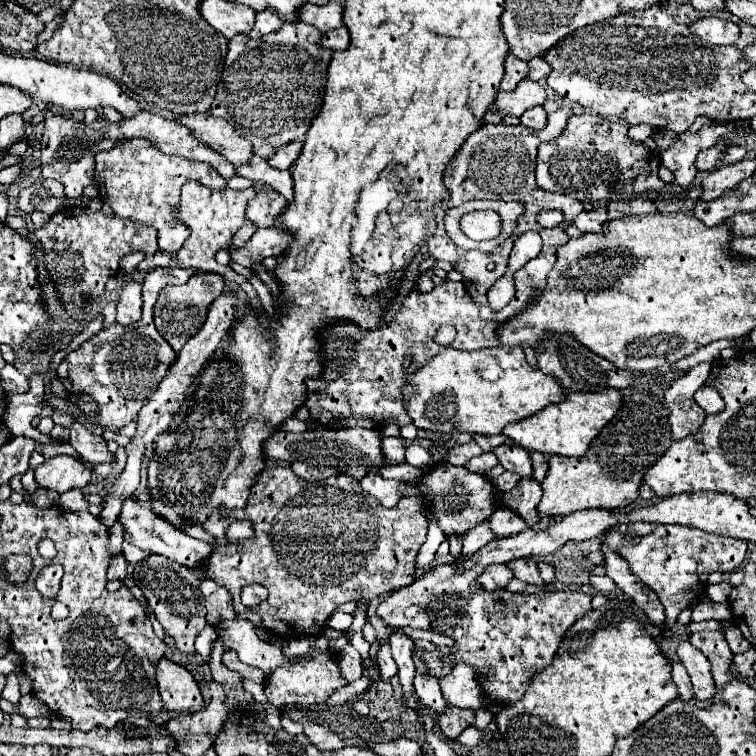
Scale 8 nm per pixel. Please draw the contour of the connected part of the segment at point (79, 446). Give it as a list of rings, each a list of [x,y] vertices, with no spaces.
[[[76,421],[70,427],[70,445],[78,451],[80,457],[92,463],[110,463],[114,459],[114,455],[106,449],[106,441],[98,435],[92,435]]]

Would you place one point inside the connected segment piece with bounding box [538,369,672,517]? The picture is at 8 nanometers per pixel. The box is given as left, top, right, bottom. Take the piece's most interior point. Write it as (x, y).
(609, 476)

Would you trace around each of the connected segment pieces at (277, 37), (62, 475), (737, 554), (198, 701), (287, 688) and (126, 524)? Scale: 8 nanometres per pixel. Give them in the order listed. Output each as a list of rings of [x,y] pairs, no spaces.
[[[284,23],[276,33],[252,41],[236,35],[228,43],[226,67],[210,115],[226,119],[240,137],[252,143],[254,155],[272,157],[290,141],[304,141],[314,117],[320,113],[326,69],[332,49],[322,47],[322,33],[306,23]]]
[[[68,455],[50,457],[44,461],[44,465],[40,465],[34,471],[34,479],[38,487],[58,491],[58,493],[70,489],[82,489],[90,483],[90,477],[92,471]]]
[[[620,525],[616,529],[610,529],[604,535],[602,543],[610,543],[610,547],[616,549],[616,553],[630,565],[632,575],[636,575],[640,583],[648,585],[658,595],[664,605],[668,629],[676,623],[680,611],[686,609],[688,603],[706,589],[710,573],[732,573],[744,563],[748,555],[746,541],[734,537],[720,537],[682,525]]]
[[[162,657],[156,665],[156,683],[164,707],[174,713],[184,713],[190,709],[202,709],[204,701],[198,689],[198,683],[190,671],[182,665],[172,663]]]
[[[294,637],[286,639],[282,645],[282,653],[286,661],[276,667],[272,675],[266,677],[264,681],[264,693],[270,699],[272,705],[278,709],[288,709],[288,707],[310,707],[318,703],[326,703],[326,699],[346,681],[340,675],[338,659],[334,655],[328,655],[328,649],[318,649],[308,643],[308,639]]]
[[[132,498],[124,501],[124,507],[121,509],[118,521],[124,527],[124,541],[128,541],[128,543],[132,543],[132,545],[136,545],[144,551],[152,551],[152,553],[164,555],[172,561],[178,561],[182,567],[188,567],[188,569],[204,567],[208,557],[212,555],[212,545],[208,545],[204,541],[198,541],[198,539],[186,535],[180,529],[174,529],[170,523],[156,517],[148,505],[142,505],[142,503],[138,503]]]

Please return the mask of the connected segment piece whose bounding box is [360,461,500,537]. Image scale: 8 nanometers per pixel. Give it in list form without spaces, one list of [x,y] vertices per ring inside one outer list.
[[[448,461],[436,463],[420,477],[418,483],[382,479],[378,473],[370,473],[360,481],[360,485],[368,495],[376,497],[382,503],[382,507],[394,507],[400,501],[400,497],[420,497],[422,505],[428,509],[428,517],[438,519],[440,529],[446,537],[464,535],[468,529],[474,529],[480,521],[490,519],[490,515],[500,507],[496,503],[496,491],[490,479],[486,479],[480,473],[470,473],[466,467],[454,467]]]

